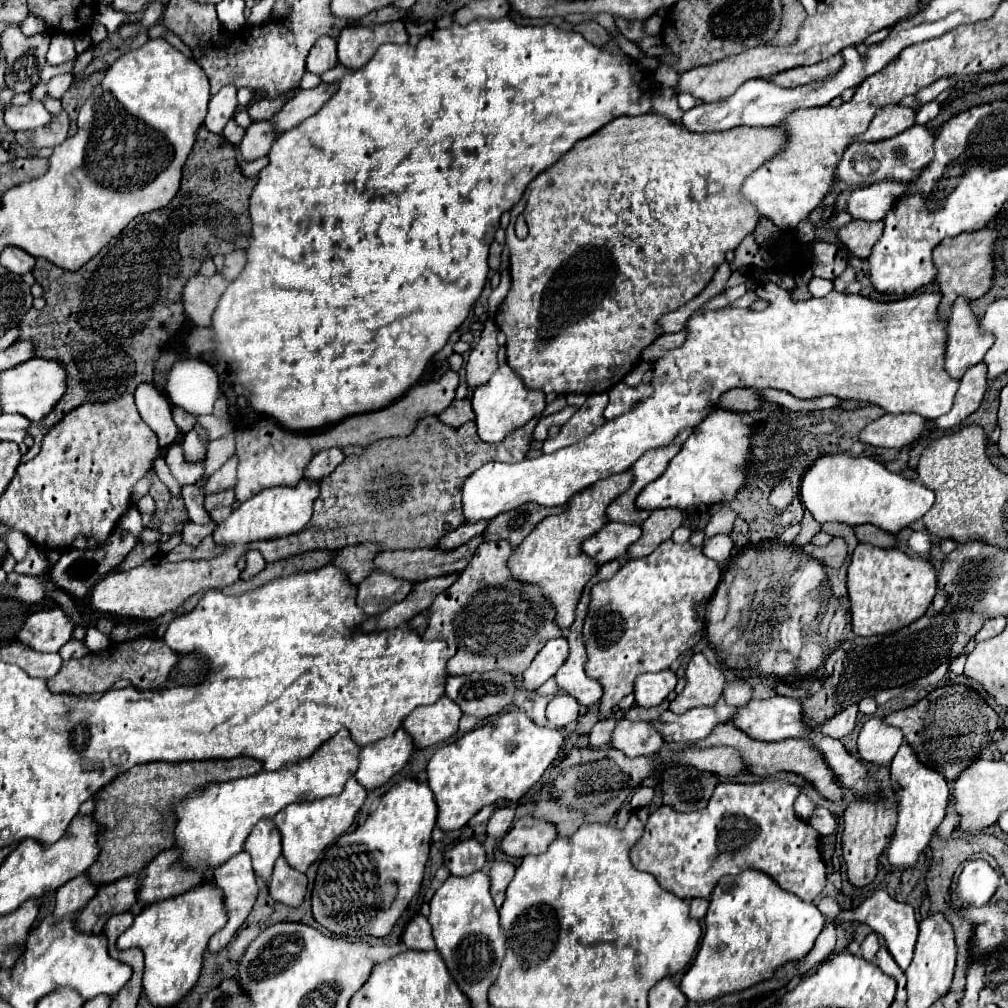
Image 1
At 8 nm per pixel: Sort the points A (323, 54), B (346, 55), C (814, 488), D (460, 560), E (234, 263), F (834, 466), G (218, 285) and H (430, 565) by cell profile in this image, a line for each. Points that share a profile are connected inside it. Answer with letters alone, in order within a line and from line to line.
A
B
C F
D H
E
G

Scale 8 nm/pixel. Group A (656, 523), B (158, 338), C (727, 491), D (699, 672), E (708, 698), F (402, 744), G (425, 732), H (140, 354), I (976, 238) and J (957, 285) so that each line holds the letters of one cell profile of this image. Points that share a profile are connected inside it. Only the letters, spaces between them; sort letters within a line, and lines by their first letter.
A
B H
C
D E
F
G
I J

